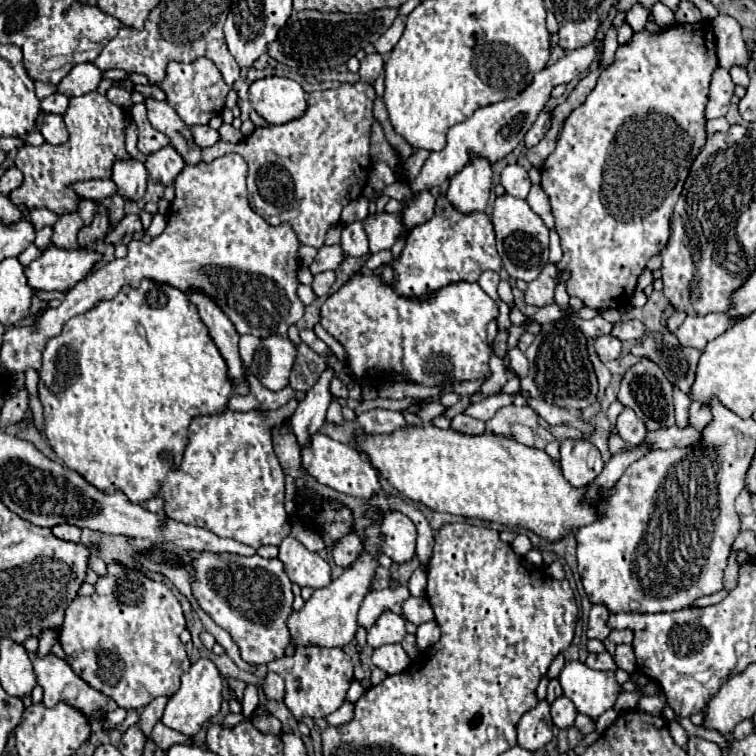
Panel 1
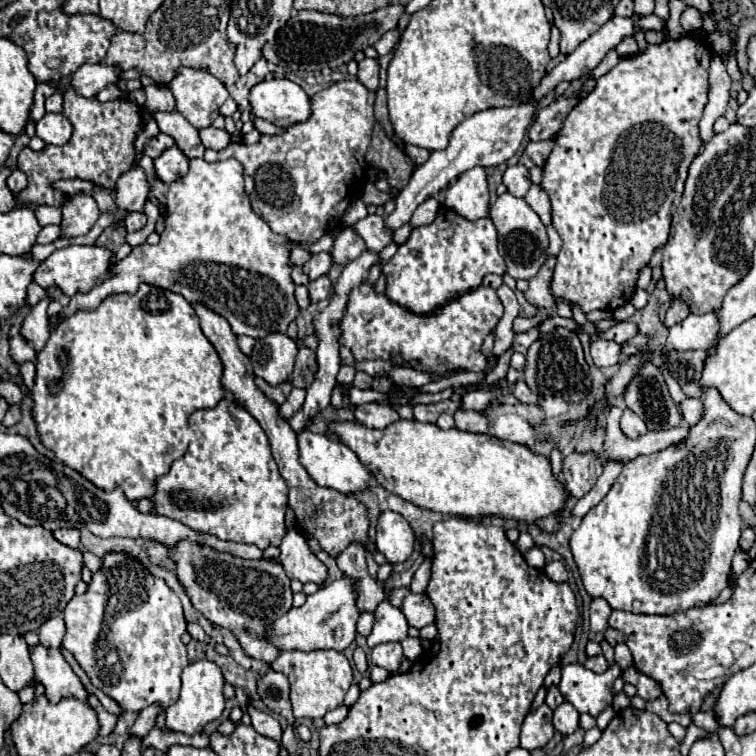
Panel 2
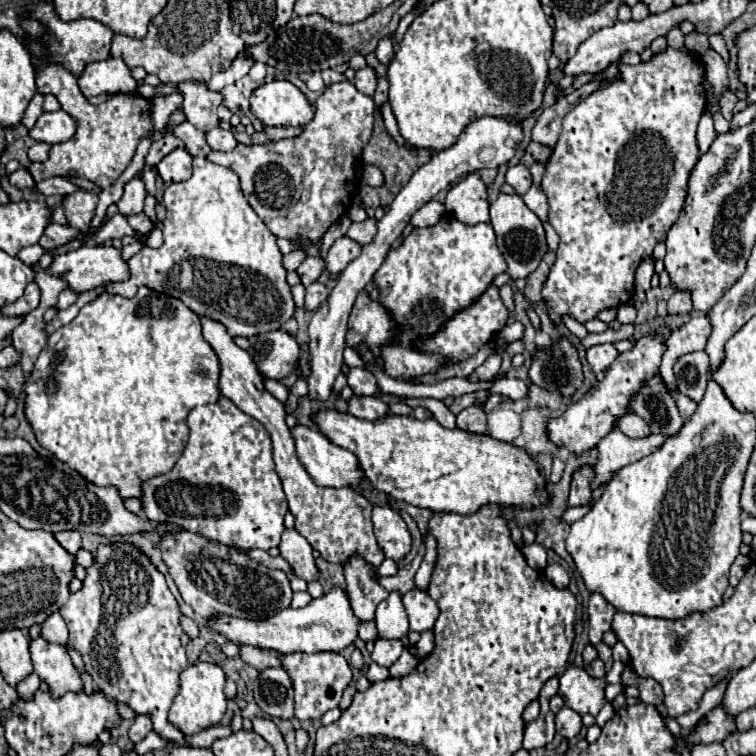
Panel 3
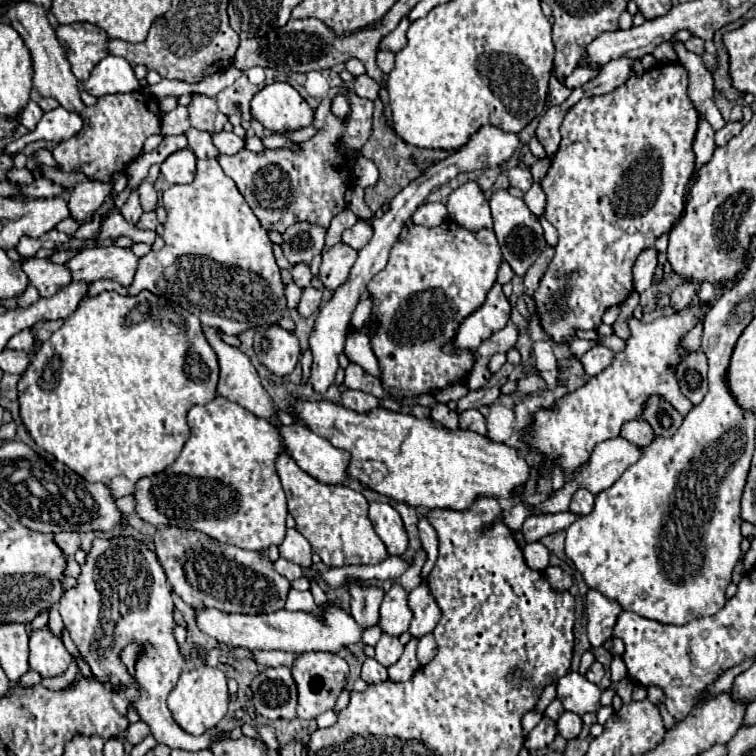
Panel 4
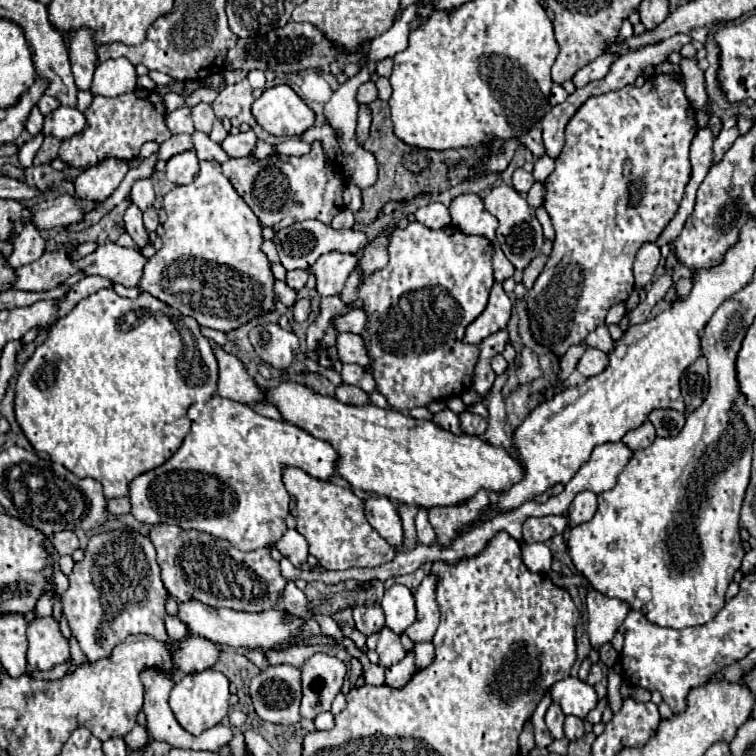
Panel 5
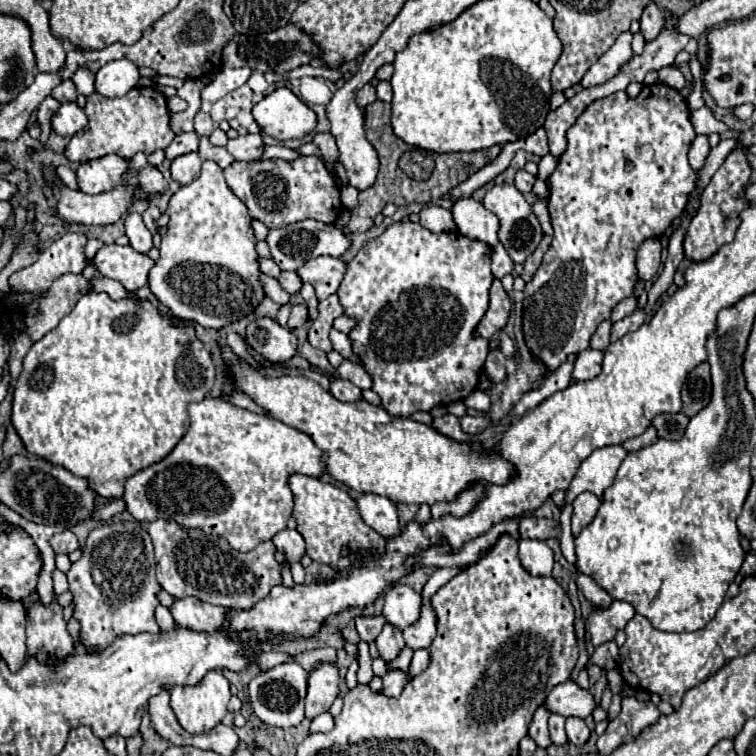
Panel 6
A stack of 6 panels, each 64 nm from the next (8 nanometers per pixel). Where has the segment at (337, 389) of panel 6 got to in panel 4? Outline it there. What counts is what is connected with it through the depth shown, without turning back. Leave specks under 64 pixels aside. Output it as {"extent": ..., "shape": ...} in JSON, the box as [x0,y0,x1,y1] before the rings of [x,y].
{"extent":[342,390,382,414],"shape":[[[360,390],[342,392],[342,402],[344,402],[344,408],[360,412],[360,414],[366,414],[366,412],[382,406],[380,398],[374,398],[370,394],[366,394],[366,392],[360,392]]]}

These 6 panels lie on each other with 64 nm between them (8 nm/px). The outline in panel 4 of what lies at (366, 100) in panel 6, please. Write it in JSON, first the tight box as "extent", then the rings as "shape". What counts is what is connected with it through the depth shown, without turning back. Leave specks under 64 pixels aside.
{"extent":[354,74,378,100],"shape":[[[362,74],[362,76],[356,76],[354,78],[354,92],[358,96],[364,96],[368,100],[376,100],[378,98],[378,84],[368,76],[368,74]]]}

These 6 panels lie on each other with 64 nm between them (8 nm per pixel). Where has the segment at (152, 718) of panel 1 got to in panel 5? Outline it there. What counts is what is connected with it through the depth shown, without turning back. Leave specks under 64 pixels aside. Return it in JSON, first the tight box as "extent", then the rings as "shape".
{"extent":[124,724,148,750],"shape":[[[136,724],[136,726],[124,736],[124,742],[126,742],[132,750],[136,750],[136,748],[140,748],[140,746],[144,746],[144,744],[148,742],[148,730],[146,730],[144,726]]]}

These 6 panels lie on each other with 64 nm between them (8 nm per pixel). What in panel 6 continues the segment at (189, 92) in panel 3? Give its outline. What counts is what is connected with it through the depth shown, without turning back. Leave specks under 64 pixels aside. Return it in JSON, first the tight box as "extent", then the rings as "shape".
{"extent":[194,110,214,136],"shape":[[[202,110],[196,112],[196,116],[194,116],[194,130],[200,136],[210,136],[212,134],[214,124],[212,124],[212,118],[210,118],[208,112],[202,112]]]}

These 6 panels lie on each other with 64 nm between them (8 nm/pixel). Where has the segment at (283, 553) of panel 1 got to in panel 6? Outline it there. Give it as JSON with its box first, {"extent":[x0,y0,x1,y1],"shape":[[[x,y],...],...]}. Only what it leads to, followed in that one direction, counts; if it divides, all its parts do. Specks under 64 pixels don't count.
{"extent":[272,528,306,562],"shape":[[[286,528],[280,534],[276,534],[272,542],[274,542],[276,550],[284,552],[288,562],[300,562],[302,556],[306,554],[304,552],[304,538],[298,534],[298,530],[288,530]]]}

